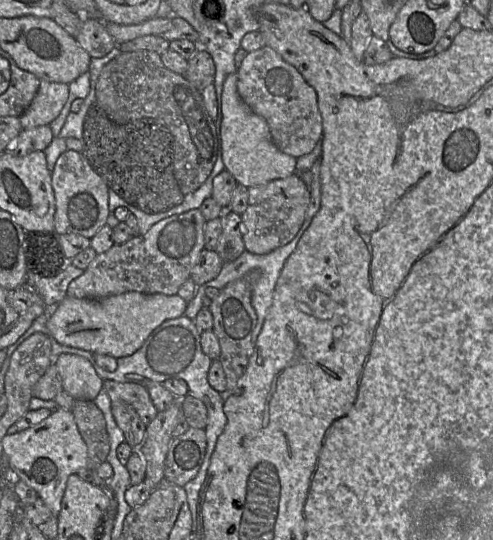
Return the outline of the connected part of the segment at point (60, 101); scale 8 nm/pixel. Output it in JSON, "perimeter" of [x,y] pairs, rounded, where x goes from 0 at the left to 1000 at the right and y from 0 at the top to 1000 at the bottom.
{"perimeter":[[[81,148],[71,180],[39,217],[45,239],[99,231],[122,211],[138,176],[138,156]]]}

